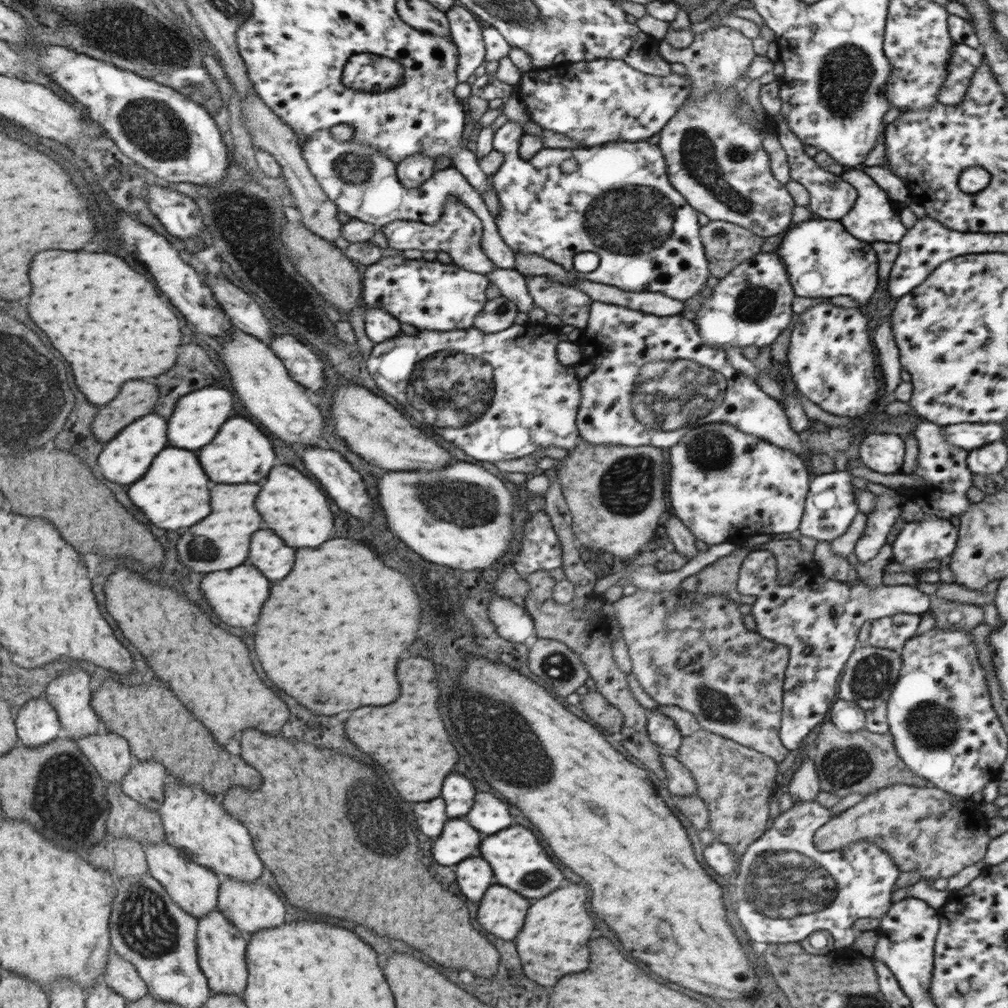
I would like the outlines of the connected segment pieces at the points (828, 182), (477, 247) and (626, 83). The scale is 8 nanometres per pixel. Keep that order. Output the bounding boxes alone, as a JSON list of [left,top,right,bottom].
[[770,114,857,221],[381,198,497,275],[517,58,691,149]]

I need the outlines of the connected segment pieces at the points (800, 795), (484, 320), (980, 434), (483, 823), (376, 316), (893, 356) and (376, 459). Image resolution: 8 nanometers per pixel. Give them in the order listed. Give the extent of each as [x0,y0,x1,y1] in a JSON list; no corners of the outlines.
[[788,757,821,802],[474,295,518,333],[942,423,1004,451],[466,792,514,834],[361,308,401,344],[874,315,901,399],[331,384,454,470]]

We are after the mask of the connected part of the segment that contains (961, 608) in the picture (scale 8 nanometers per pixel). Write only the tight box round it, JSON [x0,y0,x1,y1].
[928,595,984,630]

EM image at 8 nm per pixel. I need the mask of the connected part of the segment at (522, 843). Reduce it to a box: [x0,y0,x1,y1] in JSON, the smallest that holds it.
[482,826,564,898]

